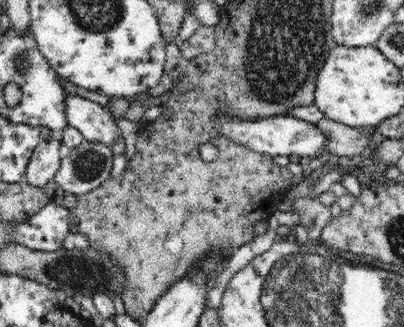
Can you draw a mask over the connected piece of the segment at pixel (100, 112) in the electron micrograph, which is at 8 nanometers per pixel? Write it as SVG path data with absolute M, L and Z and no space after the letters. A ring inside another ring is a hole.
M78 95L68 98L66 119L70 127L76 128L92 144L112 148L123 137L116 119L106 108Z

